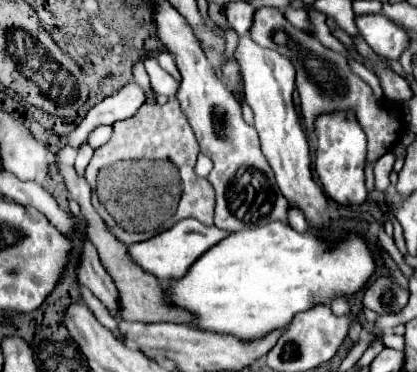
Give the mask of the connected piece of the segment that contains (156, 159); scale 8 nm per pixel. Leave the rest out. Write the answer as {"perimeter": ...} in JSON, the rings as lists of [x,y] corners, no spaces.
{"perimeter":[[[171,98],[165,106],[143,104],[139,112],[127,120],[113,124],[113,136],[95,150],[85,178],[95,180],[95,194],[103,202],[109,230],[125,244],[143,242],[149,232],[171,228],[181,218],[195,218],[207,226],[213,224],[215,192],[207,178],[199,178],[193,168],[199,154],[195,134],[179,108],[179,100]]]}

